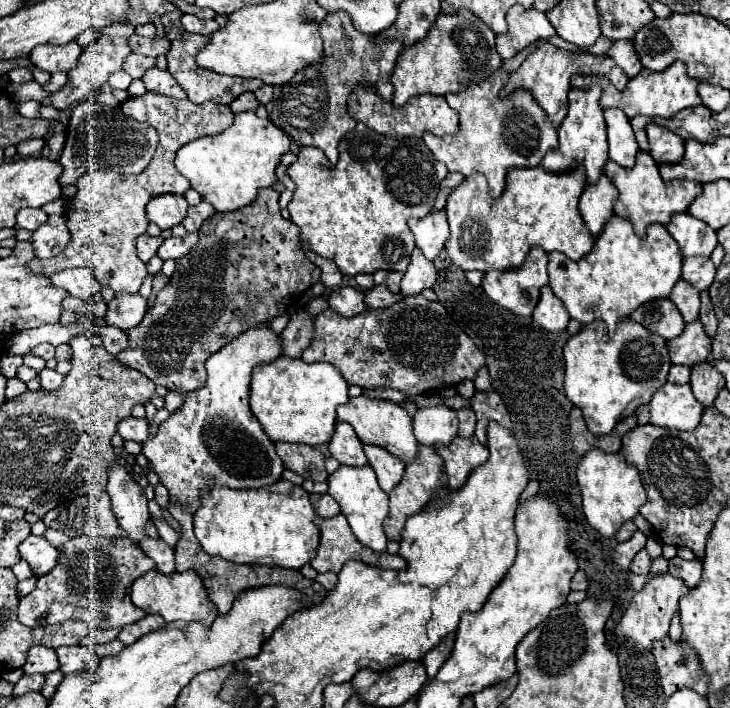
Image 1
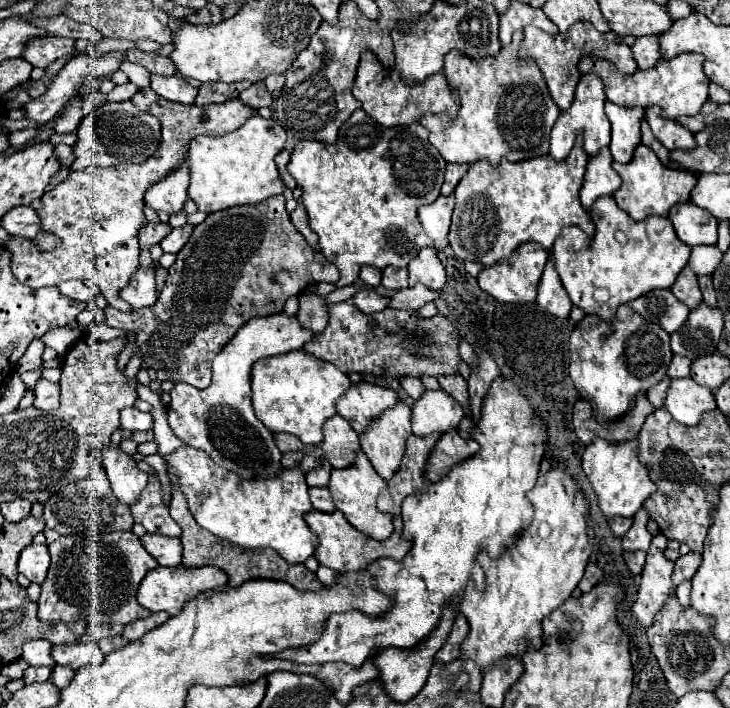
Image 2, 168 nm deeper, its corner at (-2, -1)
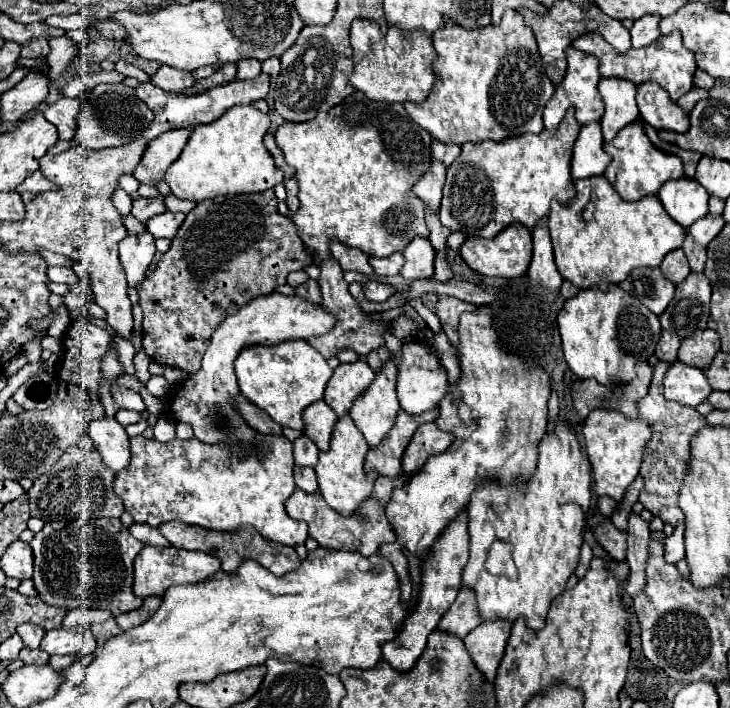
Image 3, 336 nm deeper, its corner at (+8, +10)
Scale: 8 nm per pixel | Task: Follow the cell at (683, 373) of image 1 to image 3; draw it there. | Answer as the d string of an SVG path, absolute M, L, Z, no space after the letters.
M662 331L662 337L660 337L658 345L656 345L656 357L660 361L674 363L678 359L678 347L680 347L680 339L676 337L676 333Z

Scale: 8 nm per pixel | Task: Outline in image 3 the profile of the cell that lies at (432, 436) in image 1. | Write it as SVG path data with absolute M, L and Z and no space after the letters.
M418 341L406 343L402 347L402 359L400 359L400 367L398 367L398 401L400 401L400 407L408 415L422 415L426 411L436 409L446 393L448 393L448 379L446 379L446 371L440 367L438 359L428 355L428 351Z

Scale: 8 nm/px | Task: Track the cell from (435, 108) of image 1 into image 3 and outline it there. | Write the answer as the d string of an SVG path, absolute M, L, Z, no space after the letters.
M352 21L350 43L354 49L354 73L350 85L372 101L424 103L438 83L438 75L432 69L438 55L432 47L432 39L424 37L424 33L416 33L412 41L404 41L396 29L388 29L388 33L382 35L376 21Z

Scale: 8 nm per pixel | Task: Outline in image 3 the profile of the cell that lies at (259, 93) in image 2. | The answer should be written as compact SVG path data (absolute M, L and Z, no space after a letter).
M240 61L238 79L256 79L260 75L260 61Z

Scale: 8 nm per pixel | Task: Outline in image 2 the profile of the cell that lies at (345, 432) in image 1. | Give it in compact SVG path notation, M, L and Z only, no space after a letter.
M332 416L324 422L324 440L322 450L324 458L334 468L346 468L354 462L356 452L360 450L358 434L352 430L352 426L342 416Z

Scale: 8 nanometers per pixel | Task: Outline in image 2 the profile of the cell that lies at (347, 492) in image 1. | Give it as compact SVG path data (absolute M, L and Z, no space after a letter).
M358 452L356 456L356 462L350 464L348 468L340 468L340 470L332 470L330 474L330 484L328 484L330 492L332 492L332 498L334 498L334 504L336 508L346 516L346 520L358 528L360 532L364 534L370 534L372 538L376 540L386 540L386 536L390 536L394 532L394 526L392 526L392 516L386 514L386 512L380 512L376 508L376 498L380 494L382 488L386 488L386 480L382 480L378 476L378 472L374 470L374 466L370 464L370 460Z

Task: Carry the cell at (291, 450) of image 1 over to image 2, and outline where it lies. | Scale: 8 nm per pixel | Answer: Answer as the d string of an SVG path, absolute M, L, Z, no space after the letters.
M274 434L274 442L280 452L298 452L302 450L302 442L292 434Z

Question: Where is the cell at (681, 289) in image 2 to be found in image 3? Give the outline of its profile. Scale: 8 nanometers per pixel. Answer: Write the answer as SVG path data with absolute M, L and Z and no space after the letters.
M676 249L672 253L668 253L660 265L664 277L668 281L672 281L674 285L680 285L688 275L690 275L690 267L688 267L688 261L684 257L684 251L682 249Z

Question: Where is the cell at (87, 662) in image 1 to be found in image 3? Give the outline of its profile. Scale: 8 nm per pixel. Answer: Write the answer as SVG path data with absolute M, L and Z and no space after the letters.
M54 629L46 631L44 641L40 643L40 649L48 655L74 655L82 657L88 653L94 653L96 641L90 633L90 629Z

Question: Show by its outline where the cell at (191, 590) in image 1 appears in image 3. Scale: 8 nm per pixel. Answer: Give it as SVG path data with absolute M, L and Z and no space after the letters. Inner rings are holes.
M144 547L134 561L134 595L142 599L150 595L162 595L170 585L198 583L214 575L218 569L220 569L220 559L204 551L178 551L174 547L166 547L166 549ZM174 551L176 555L172 555Z

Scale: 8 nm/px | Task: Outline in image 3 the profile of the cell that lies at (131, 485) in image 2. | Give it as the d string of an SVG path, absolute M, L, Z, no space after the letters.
M104 417L100 421L92 421L90 437L92 437L94 447L100 453L106 467L110 467L114 473L128 469L130 439L128 439L124 427L116 419Z

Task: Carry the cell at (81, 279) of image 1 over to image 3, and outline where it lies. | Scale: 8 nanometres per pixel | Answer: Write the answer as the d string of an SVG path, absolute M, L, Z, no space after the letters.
M48 267L48 277L54 283L64 283L64 285L74 285L78 281L76 271L70 267Z

